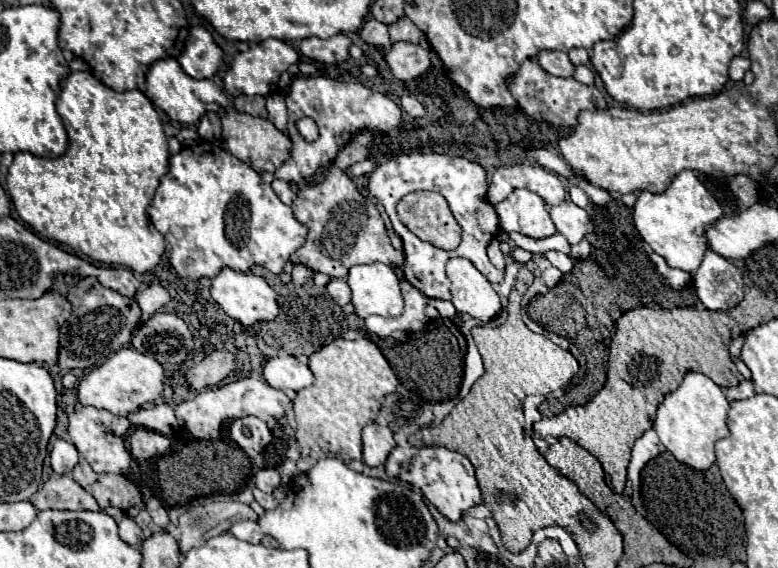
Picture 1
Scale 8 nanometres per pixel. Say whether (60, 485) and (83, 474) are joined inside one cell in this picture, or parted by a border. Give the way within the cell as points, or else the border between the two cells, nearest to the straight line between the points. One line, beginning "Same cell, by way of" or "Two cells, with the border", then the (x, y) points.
Two cells, with the border (70, 475), (86, 492), (94, 496), (101, 509)

